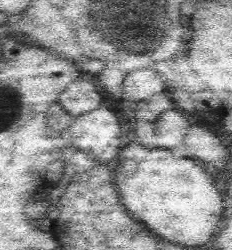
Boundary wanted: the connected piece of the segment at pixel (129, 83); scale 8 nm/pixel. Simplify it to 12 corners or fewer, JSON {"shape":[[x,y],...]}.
{"shape":[[145,68],[126,75],[121,99],[147,101],[164,89]]}

